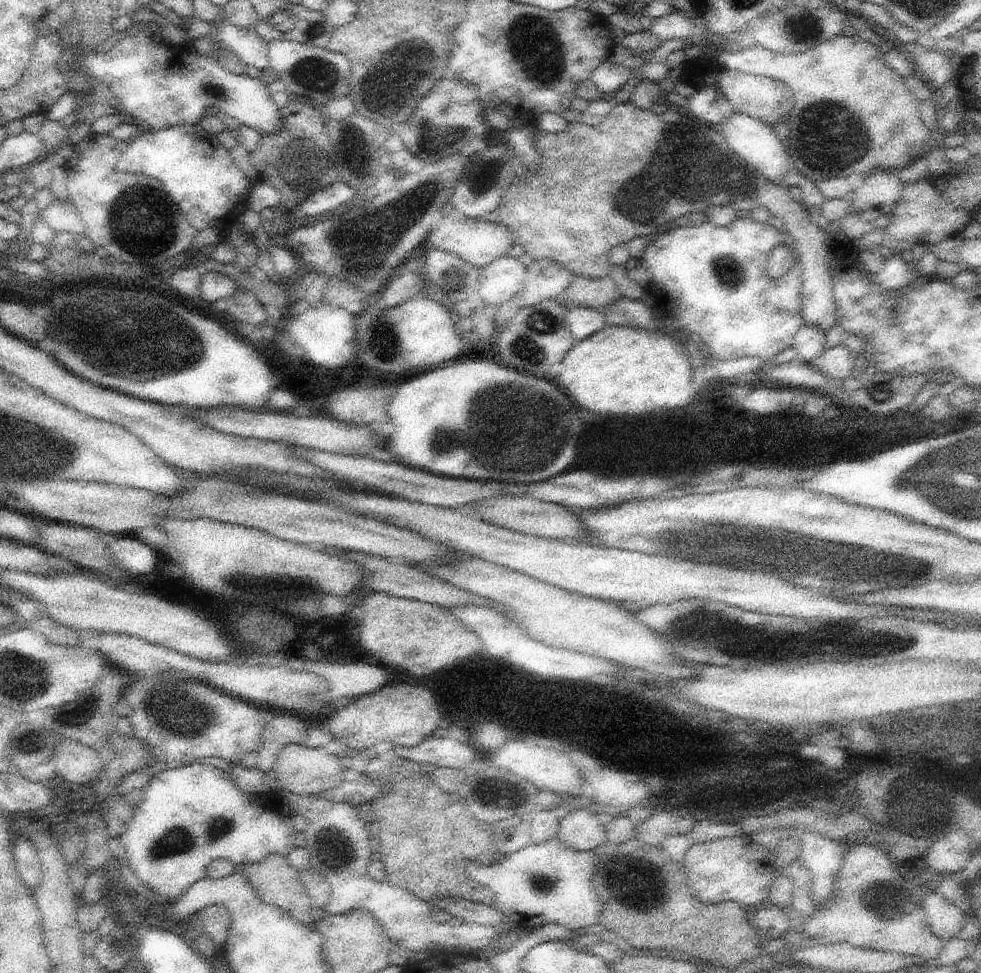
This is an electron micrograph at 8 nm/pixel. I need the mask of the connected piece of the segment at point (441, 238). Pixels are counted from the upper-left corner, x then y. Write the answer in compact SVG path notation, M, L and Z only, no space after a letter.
M443 216L427 236L427 248L439 248L449 254L455 254L459 256L459 260L463 260L473 268L487 268L491 262L505 258L513 246L515 246L515 240L507 226L499 222L469 220L463 216L447 216L447 218Z

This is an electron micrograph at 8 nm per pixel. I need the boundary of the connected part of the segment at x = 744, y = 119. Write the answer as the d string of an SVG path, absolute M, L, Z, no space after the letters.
M733 114L729 116L721 126L717 126L719 134L725 138L727 146L737 152L737 156L741 156L741 160L745 160L745 164L749 164L751 168L755 168L757 172L761 172L761 176L765 176L765 180L781 186L785 184L785 174L793 168L791 156L783 146L783 140L779 140L777 134L773 134L773 128L753 116L747 114Z

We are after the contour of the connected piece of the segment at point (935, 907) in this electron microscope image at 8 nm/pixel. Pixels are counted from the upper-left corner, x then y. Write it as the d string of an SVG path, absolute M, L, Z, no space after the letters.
M929 888L927 898L923 900L923 912L933 934L945 940L945 944L951 938L957 938L961 928L965 926L965 914L955 904L947 902L941 894L931 892Z

